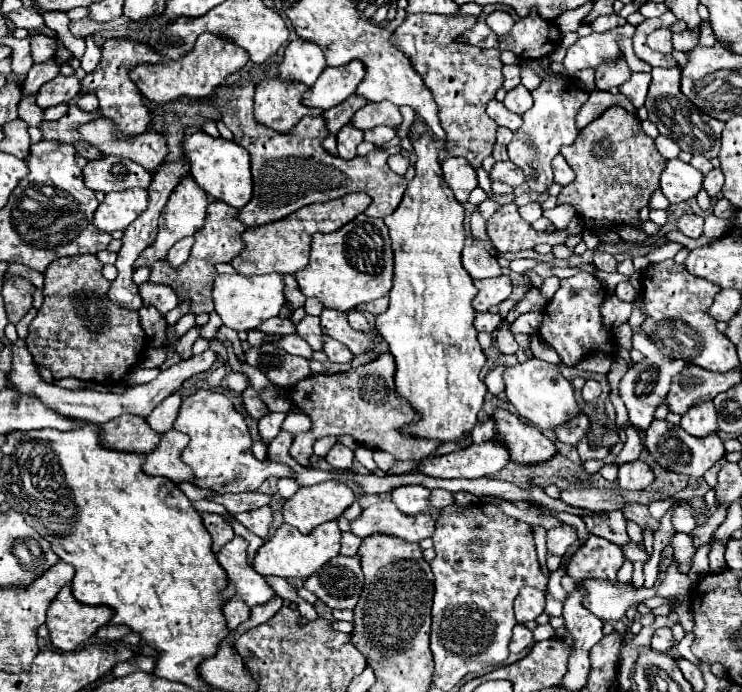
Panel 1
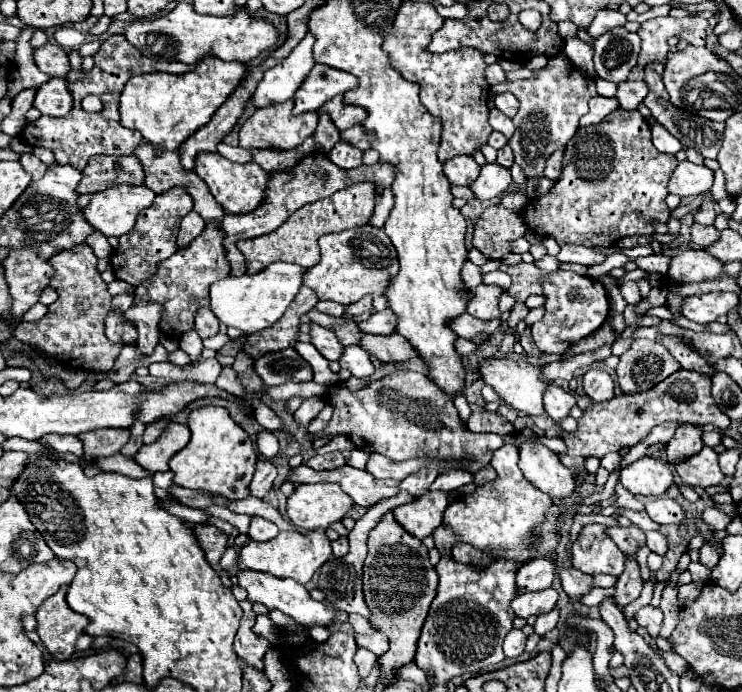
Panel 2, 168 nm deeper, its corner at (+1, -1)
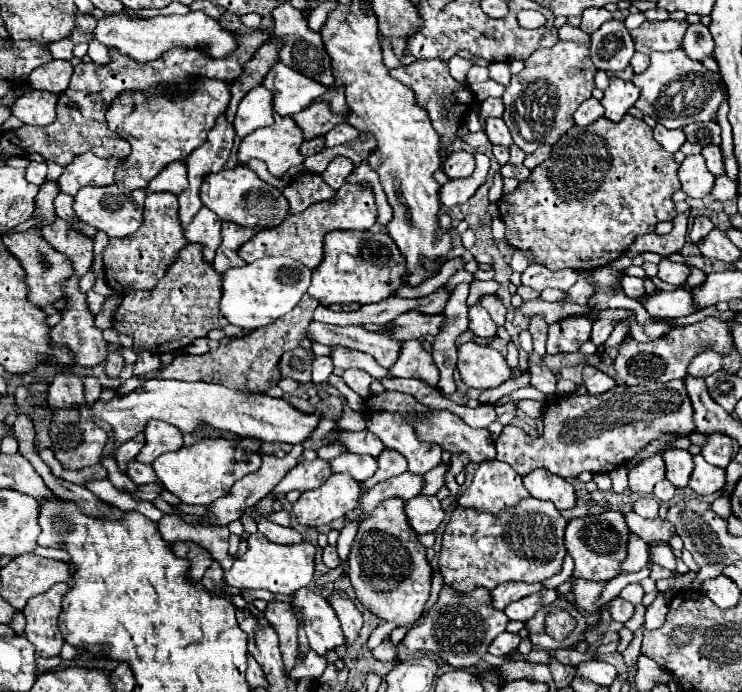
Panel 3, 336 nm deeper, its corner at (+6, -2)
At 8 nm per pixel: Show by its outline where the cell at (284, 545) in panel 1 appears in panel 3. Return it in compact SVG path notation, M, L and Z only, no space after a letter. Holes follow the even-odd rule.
M255 532L247 538L245 554L239 556L227 572L223 572L223 582L227 586L237 586L243 590L265 588L273 594L293 594L313 580L313 568L315 568L315 546L311 546L309 542L283 546L273 544L261 532Z

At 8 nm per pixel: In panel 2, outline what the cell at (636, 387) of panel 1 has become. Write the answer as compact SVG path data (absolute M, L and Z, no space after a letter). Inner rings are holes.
M634 339L630 349L620 357L618 387L622 393L642 393L670 377L680 369L680 363L668 349L656 341Z

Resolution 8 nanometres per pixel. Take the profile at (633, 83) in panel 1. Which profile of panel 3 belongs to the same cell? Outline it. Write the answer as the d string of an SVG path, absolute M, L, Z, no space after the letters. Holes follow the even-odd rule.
M611 76L609 88L605 90L605 96L601 100L605 108L605 118L611 122L621 122L621 118L627 114L627 110L635 104L637 98L639 98L639 90L635 84Z

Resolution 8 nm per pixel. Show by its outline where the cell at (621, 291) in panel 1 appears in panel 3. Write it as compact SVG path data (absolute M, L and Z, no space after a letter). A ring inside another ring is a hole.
M625 276L621 278L621 284L623 284L623 292L631 298L641 298L645 294L645 288L643 288L643 280L641 278L633 278L633 276Z

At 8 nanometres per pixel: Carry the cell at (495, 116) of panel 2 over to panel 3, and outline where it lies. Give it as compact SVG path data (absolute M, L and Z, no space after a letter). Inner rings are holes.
M487 118L485 120L485 134L489 136L491 144L501 144L501 146L513 144L509 128L505 126L505 122L501 118Z

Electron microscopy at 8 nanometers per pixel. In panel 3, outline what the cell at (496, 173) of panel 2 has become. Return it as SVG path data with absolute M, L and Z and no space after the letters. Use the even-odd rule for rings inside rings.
M477 152L475 160L477 160L475 172L469 178L465 178L465 180L449 180L447 184L441 186L441 190L439 190L441 204L459 206L459 204L467 202L467 198L471 198L475 194L475 190L485 182L487 170L489 170L489 158L485 154Z

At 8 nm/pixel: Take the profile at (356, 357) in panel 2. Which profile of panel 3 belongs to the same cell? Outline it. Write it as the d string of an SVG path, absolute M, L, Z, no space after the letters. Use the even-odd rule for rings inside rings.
M345 370L345 372L343 372L343 380L345 380L345 384L347 384L353 392L357 392L363 400L367 400L367 398L371 396L369 386L371 386L373 378L371 378L369 374L365 374L363 370Z

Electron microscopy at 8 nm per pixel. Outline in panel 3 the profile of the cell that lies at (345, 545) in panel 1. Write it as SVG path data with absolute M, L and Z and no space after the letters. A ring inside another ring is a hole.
M327 546L325 550L323 550L323 564L327 566L327 568L337 568L339 566L339 556L337 556L337 550L335 550L335 546Z

